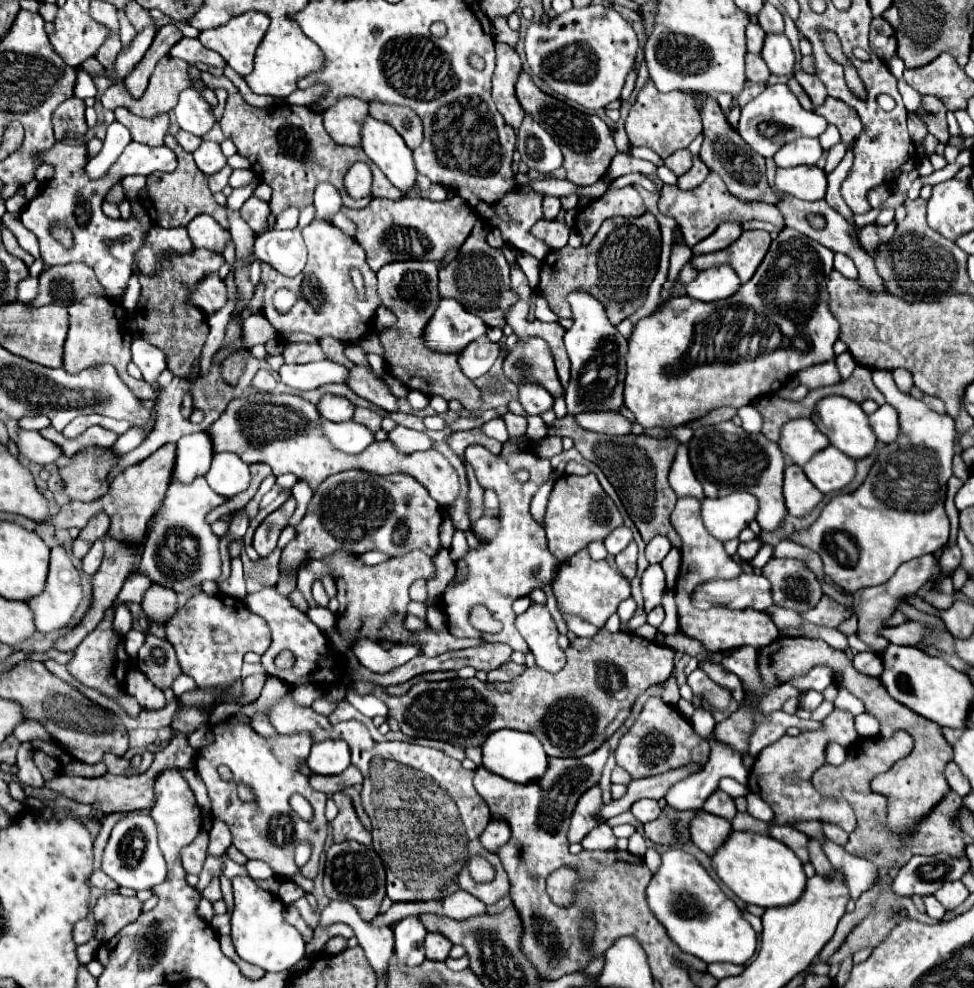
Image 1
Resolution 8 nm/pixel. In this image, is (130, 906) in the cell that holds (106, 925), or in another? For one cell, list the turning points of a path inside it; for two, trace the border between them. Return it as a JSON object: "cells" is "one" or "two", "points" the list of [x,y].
{"cells":"one","points":[[116,912]]}

